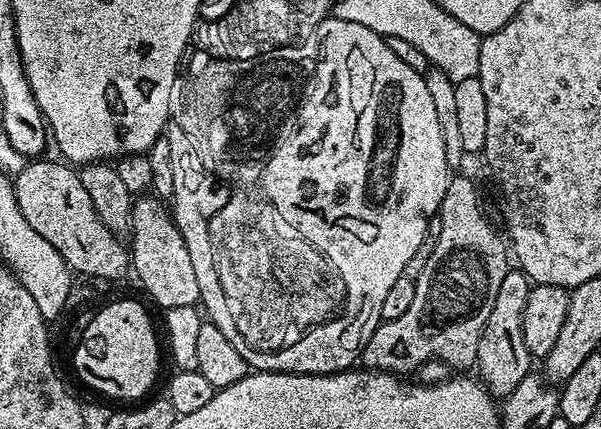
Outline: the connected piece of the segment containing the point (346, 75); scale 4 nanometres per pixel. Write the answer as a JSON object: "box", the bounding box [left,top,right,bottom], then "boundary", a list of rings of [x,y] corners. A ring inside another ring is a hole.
{"box":[173,17,449,375],"boundary":[[[328,17],[318,24],[317,44],[320,60],[320,77],[316,80],[315,91],[311,92],[311,99],[307,99],[307,107],[303,107],[303,111],[299,111],[299,123],[295,123],[295,131],[287,131],[287,135],[299,135],[299,147],[303,147],[303,143],[315,143],[315,171],[331,171],[331,191],[327,191],[327,187],[323,187],[323,191],[299,191],[299,223],[297,225],[303,231],[303,239],[315,249],[315,251],[325,251],[331,257],[331,265],[339,267],[343,271],[343,277],[349,283],[349,303],[337,303],[337,293],[335,299],[329,299],[329,305],[319,307],[317,309],[317,331],[313,331],[311,335],[307,335],[305,339],[295,339],[295,347],[275,347],[279,343],[281,335],[269,335],[263,333],[261,327],[257,323],[247,323],[241,325],[241,329],[237,329],[237,321],[231,323],[231,317],[227,315],[227,307],[225,303],[229,299],[225,299],[221,295],[219,283],[217,283],[217,265],[211,261],[211,253],[213,251],[251,251],[251,243],[243,243],[243,223],[239,223],[239,199],[231,201],[231,205],[227,207],[229,213],[229,221],[225,227],[225,209],[221,211],[221,215],[217,215],[219,207],[215,207],[215,203],[203,203],[203,207],[199,207],[199,203],[186,203],[184,199],[176,198],[173,203],[173,214],[175,216],[175,224],[177,229],[181,229],[181,237],[185,237],[185,249],[189,249],[189,258],[193,261],[193,269],[197,273],[197,285],[199,286],[199,303],[202,310],[207,310],[206,318],[213,325],[217,325],[217,329],[221,329],[221,333],[225,333],[227,340],[237,348],[237,353],[241,353],[241,357],[245,357],[248,368],[257,371],[284,371],[285,373],[297,373],[298,375],[332,375],[338,371],[345,371],[356,366],[357,360],[360,358],[363,347],[369,341],[369,337],[373,337],[373,333],[379,328],[379,324],[383,319],[381,313],[381,305],[385,301],[385,296],[389,294],[389,288],[397,281],[397,277],[403,275],[405,265],[411,260],[413,253],[421,245],[421,241],[425,241],[425,233],[429,229],[431,220],[436,218],[439,213],[439,206],[445,197],[445,189],[447,188],[447,180],[449,178],[449,168],[447,158],[445,157],[445,137],[441,137],[441,124],[437,122],[437,112],[433,105],[433,100],[429,98],[429,89],[427,88],[427,80],[422,74],[413,69],[409,69],[409,65],[405,65],[405,61],[401,61],[401,57],[397,57],[397,53],[393,53],[393,49],[389,49],[387,40],[383,36],[373,33],[373,29],[365,29],[365,25],[357,25],[357,21],[345,21]]]}

